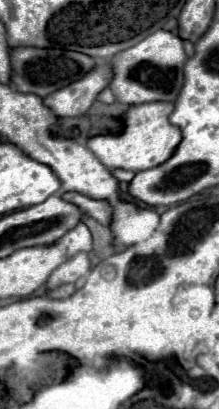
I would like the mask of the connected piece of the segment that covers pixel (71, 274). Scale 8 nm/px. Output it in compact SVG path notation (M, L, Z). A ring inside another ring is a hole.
M76 254L74 258L66 260L62 266L58 266L50 278L48 278L48 290L56 288L60 284L68 284L68 282L78 282L80 278L84 278L90 272L90 258L88 254Z

